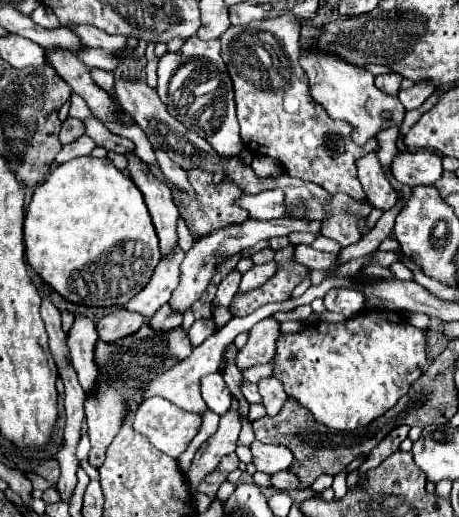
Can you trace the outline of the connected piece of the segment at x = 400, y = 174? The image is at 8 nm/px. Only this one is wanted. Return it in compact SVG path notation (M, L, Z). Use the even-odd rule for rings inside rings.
M405 151L397 153L397 157L393 159L393 177L407 187L433 185L441 179L441 175L443 175L441 155Z

